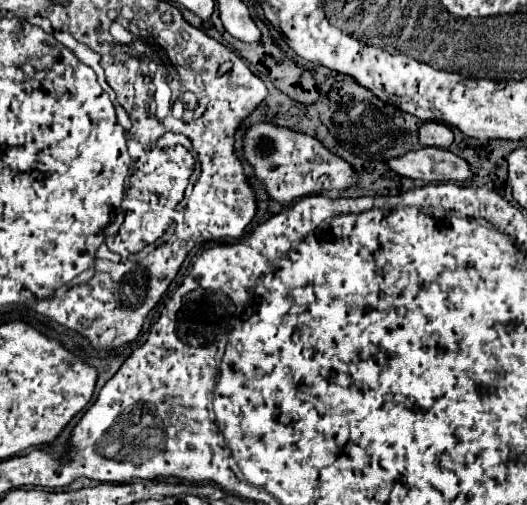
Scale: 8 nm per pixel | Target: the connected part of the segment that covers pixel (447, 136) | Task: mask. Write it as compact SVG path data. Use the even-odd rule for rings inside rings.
M425 122L419 128L419 142L421 142L421 146L449 148L453 144L453 132L449 126L445 126L441 122Z

